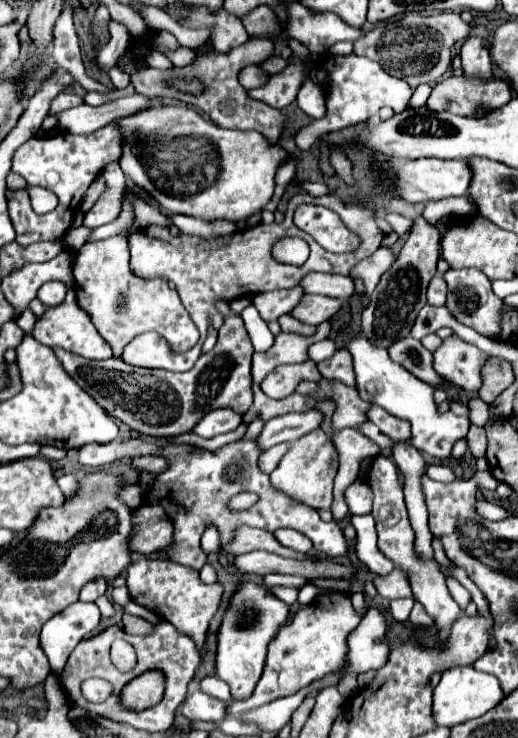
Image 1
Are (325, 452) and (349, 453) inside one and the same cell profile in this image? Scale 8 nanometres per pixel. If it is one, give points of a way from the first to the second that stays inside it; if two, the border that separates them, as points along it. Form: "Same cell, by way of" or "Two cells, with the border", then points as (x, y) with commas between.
Two cells, with the border (320, 428), (339, 453), (339, 469), (333, 484), (333, 501), (330, 510)

